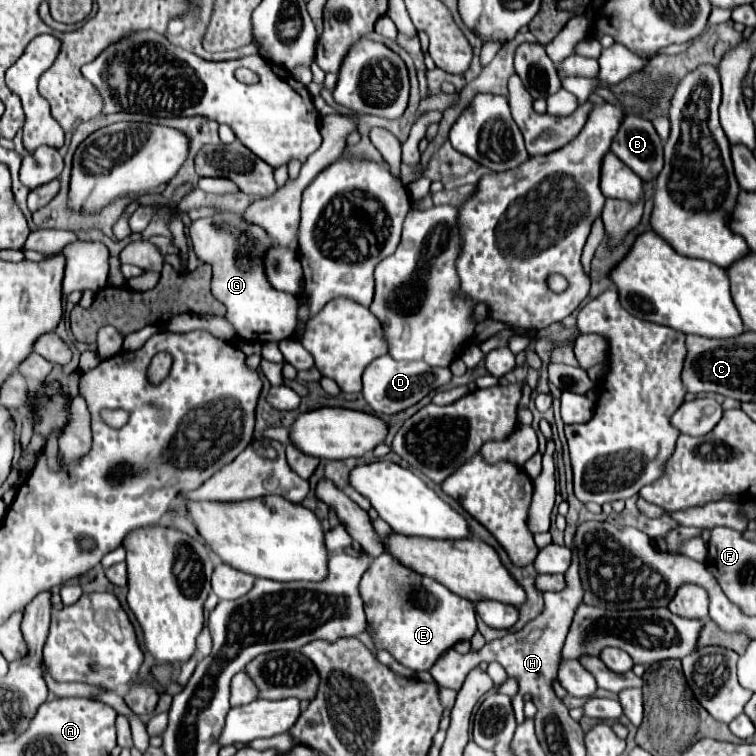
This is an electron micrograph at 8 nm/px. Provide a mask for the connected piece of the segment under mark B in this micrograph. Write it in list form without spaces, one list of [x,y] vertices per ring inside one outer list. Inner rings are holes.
[[[628,115],[610,145],[610,151],[626,163],[638,177],[652,181],[662,171],[662,139],[648,119]]]

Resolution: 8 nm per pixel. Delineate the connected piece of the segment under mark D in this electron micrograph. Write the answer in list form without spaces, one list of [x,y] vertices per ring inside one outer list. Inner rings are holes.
[[[384,355],[384,357],[374,359],[364,369],[362,393],[364,393],[364,399],[370,403],[370,407],[376,413],[394,415],[398,411],[412,407],[428,393],[444,387],[446,383],[450,383],[450,379],[452,379],[452,373],[448,367],[430,367],[428,363],[422,363],[422,361],[396,361],[390,355]]]

